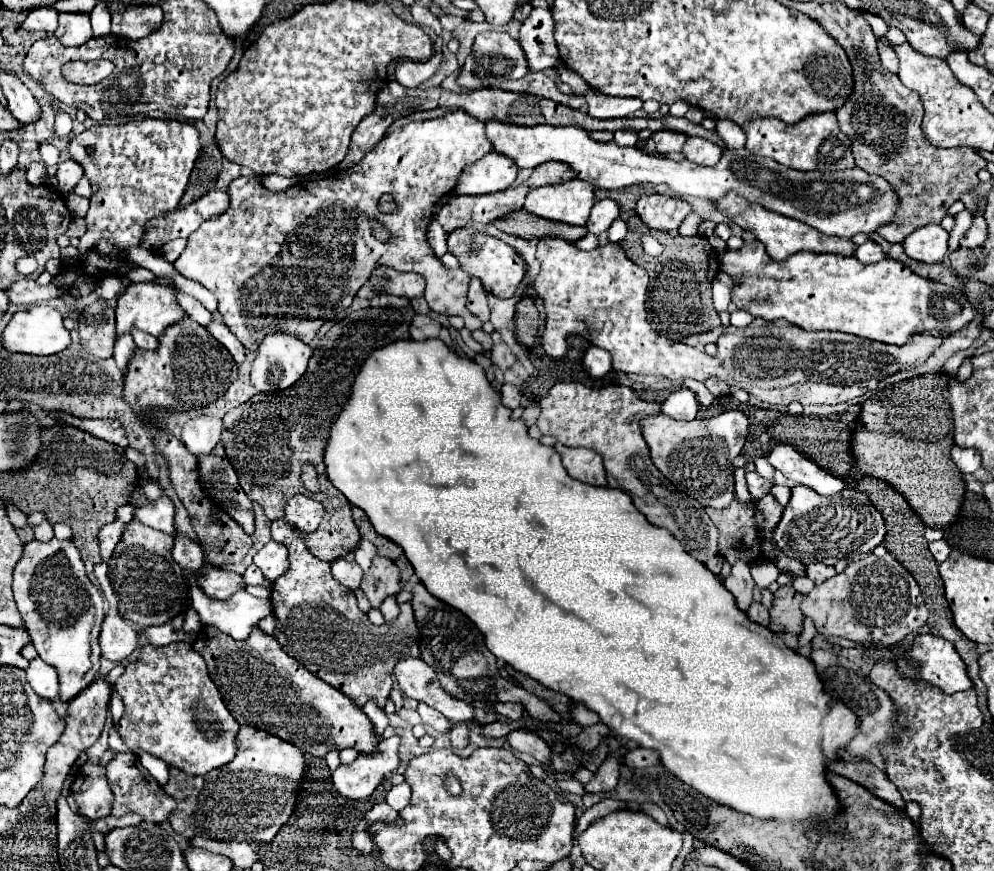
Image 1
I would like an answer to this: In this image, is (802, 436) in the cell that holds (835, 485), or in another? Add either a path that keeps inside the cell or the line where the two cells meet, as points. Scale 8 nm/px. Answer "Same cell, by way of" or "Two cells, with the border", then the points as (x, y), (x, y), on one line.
Two cells, with the border (784, 443), (794, 446), (810, 461), (814, 461), (814, 463), (822, 466), (832, 475), (845, 480), (847, 486)

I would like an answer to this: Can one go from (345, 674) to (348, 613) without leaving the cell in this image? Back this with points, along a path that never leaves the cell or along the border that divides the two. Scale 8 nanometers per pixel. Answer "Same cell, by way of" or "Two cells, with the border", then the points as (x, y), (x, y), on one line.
Same cell, by way of (356, 624)

